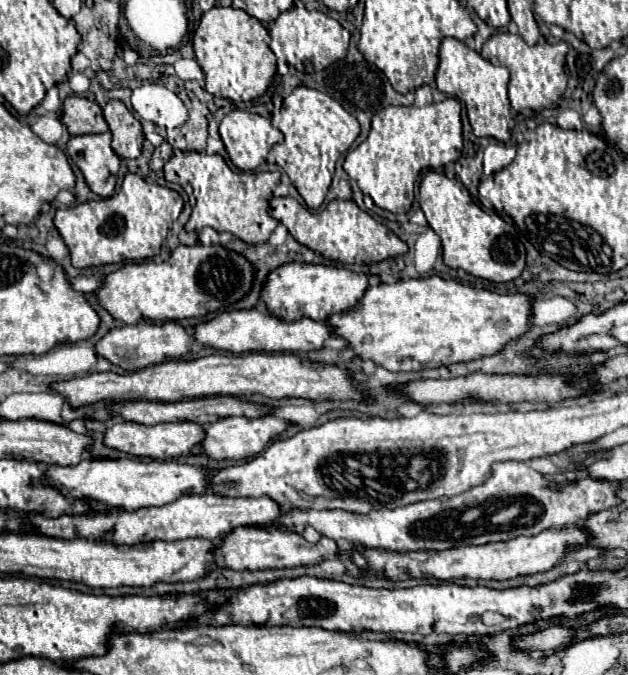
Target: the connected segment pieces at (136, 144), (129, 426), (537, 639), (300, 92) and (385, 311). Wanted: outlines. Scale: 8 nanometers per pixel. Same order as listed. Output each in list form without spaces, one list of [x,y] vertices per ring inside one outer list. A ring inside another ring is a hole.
[[[110,100],[104,108],[104,120],[112,132],[112,150],[120,158],[138,158],[142,152],[142,126],[120,100]]]
[[[119,418],[118,422],[106,430],[104,444],[108,448],[116,448],[130,456],[138,458],[154,458],[154,460],[172,460],[178,456],[186,456],[196,450],[204,442],[204,426],[196,422],[170,422],[170,424],[156,424],[144,426],[136,422],[128,422]]]
[[[550,626],[534,636],[522,636],[516,640],[516,648],[522,648],[522,650],[528,650],[532,652],[534,656],[540,656],[544,652],[550,652],[550,650],[558,650],[566,644],[574,642],[574,632],[568,630],[568,628],[560,628],[560,626]]]
[[[298,86],[288,98],[284,98],[280,116],[280,122],[272,125],[284,134],[284,142],[272,147],[267,161],[284,168],[308,208],[318,208],[330,188],[336,160],[348,152],[360,134],[358,120],[348,114],[334,98],[306,86]]]
[[[440,276],[402,280],[398,284],[380,284],[368,288],[362,296],[360,306],[340,312],[328,318],[328,324],[336,328],[336,334],[350,342],[350,348],[362,358],[372,360],[386,370],[424,370],[440,368],[450,362],[470,362],[484,356],[498,354],[508,342],[518,340],[530,330],[528,320],[532,314],[532,296],[530,294],[496,294],[484,288],[464,286],[454,280],[442,280]]]

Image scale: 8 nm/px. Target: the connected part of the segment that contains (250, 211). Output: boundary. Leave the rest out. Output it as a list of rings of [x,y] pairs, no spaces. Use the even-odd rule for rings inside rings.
[[[174,152],[170,156],[170,160],[164,164],[163,172],[168,182],[178,182],[190,196],[192,216],[184,226],[188,232],[192,232],[192,230],[200,232],[202,228],[210,226],[218,232],[230,232],[232,236],[236,236],[248,244],[262,244],[262,242],[268,242],[270,234],[278,226],[278,220],[274,220],[268,214],[268,202],[272,198],[274,188],[280,182],[280,172],[232,172],[232,168],[224,162],[222,156],[218,156],[218,154],[208,156],[204,152]]]

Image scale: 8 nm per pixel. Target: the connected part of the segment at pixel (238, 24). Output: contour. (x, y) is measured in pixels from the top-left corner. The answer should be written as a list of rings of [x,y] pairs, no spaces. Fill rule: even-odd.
[[[214,6],[202,14],[200,26],[194,32],[194,54],[206,76],[206,90],[212,96],[228,98],[232,102],[248,102],[262,96],[274,74],[276,56],[268,48],[270,34],[254,16],[236,8]]]

